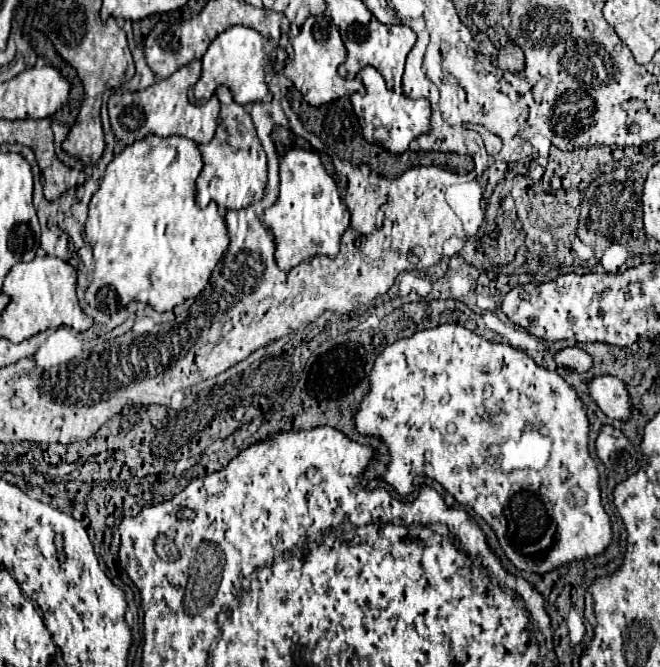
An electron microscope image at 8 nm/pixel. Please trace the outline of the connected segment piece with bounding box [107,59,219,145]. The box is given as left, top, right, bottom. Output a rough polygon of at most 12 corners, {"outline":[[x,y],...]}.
{"outline":[[201,61],[145,91],[111,95],[115,139],[153,133],[199,145],[217,129],[219,99],[187,99]]}

